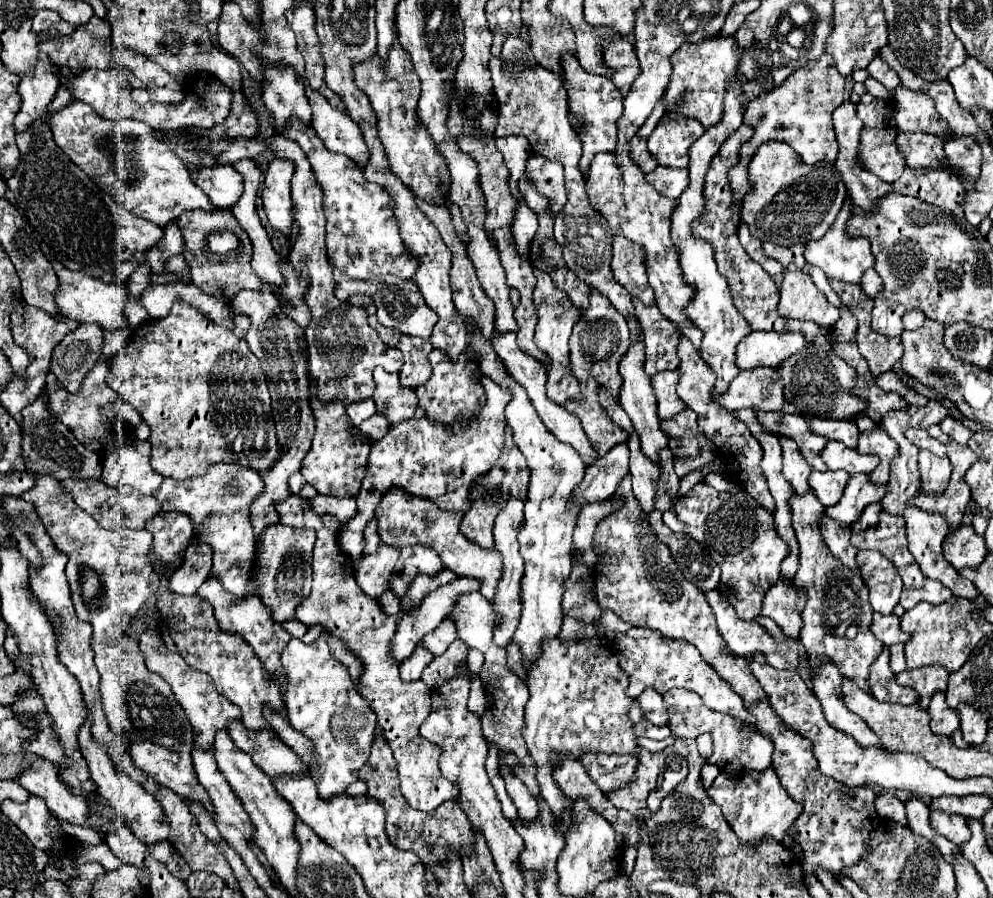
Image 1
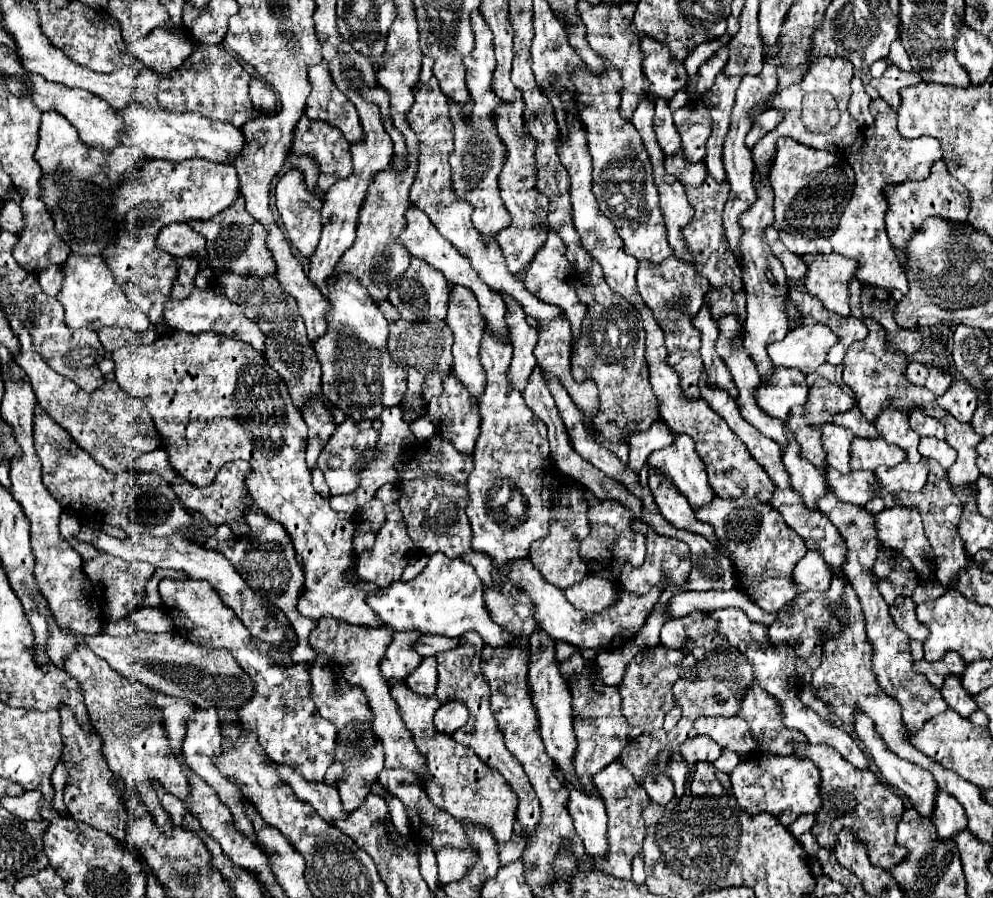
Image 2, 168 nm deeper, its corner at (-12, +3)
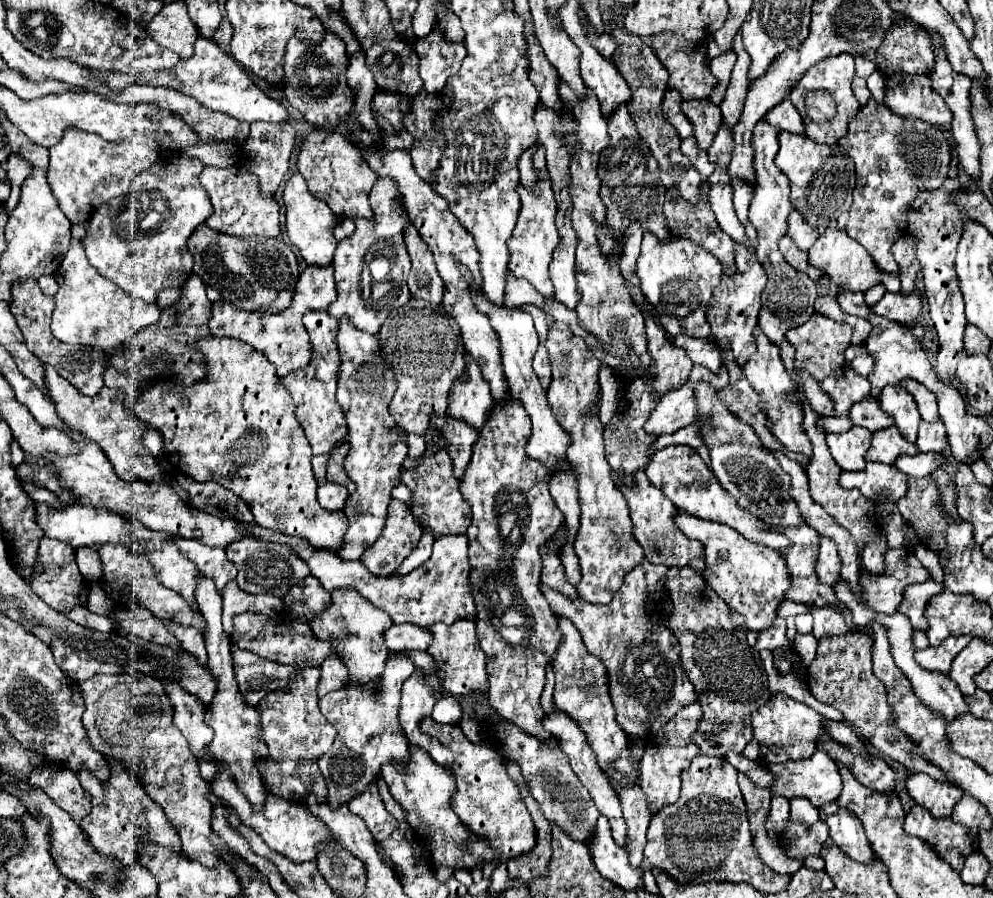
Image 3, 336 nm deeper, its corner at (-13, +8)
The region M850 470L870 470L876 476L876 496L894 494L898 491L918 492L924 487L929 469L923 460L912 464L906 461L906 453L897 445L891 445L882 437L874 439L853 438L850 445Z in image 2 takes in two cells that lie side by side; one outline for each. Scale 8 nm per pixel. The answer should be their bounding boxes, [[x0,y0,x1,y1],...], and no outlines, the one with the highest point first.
[[850,437,906,470],[874,460,929,496]]

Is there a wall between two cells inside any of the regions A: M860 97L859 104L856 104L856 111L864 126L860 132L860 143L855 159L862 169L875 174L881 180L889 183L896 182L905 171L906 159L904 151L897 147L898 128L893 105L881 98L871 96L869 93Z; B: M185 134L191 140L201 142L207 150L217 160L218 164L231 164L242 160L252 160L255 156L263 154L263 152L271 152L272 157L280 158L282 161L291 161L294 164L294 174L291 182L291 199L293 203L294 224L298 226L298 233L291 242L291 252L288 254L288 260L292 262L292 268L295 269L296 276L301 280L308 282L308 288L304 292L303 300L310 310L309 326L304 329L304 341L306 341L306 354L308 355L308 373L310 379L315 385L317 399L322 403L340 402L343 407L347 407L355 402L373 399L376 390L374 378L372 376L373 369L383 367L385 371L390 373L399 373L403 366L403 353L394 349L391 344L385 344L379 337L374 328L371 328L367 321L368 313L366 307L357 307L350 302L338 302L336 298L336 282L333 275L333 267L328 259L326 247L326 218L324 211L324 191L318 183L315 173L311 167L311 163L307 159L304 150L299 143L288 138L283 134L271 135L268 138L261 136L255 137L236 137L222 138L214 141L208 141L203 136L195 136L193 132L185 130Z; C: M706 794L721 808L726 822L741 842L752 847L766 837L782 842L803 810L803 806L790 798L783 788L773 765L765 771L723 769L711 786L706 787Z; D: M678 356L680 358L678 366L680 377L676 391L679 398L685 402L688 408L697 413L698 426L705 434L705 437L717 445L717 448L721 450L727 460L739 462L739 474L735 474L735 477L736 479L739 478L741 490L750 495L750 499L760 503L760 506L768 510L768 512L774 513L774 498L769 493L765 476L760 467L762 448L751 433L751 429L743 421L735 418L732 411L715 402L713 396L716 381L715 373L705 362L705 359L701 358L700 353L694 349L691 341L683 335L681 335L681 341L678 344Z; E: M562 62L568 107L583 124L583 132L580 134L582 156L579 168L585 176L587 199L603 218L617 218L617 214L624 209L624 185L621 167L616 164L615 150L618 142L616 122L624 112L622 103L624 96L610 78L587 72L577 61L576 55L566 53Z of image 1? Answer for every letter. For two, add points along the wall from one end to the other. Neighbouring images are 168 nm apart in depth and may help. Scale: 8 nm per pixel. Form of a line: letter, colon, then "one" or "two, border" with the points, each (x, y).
A: one
B: one
C: one
D: one
E: two, border (614, 151), (598, 152), (589, 162), (585, 175)

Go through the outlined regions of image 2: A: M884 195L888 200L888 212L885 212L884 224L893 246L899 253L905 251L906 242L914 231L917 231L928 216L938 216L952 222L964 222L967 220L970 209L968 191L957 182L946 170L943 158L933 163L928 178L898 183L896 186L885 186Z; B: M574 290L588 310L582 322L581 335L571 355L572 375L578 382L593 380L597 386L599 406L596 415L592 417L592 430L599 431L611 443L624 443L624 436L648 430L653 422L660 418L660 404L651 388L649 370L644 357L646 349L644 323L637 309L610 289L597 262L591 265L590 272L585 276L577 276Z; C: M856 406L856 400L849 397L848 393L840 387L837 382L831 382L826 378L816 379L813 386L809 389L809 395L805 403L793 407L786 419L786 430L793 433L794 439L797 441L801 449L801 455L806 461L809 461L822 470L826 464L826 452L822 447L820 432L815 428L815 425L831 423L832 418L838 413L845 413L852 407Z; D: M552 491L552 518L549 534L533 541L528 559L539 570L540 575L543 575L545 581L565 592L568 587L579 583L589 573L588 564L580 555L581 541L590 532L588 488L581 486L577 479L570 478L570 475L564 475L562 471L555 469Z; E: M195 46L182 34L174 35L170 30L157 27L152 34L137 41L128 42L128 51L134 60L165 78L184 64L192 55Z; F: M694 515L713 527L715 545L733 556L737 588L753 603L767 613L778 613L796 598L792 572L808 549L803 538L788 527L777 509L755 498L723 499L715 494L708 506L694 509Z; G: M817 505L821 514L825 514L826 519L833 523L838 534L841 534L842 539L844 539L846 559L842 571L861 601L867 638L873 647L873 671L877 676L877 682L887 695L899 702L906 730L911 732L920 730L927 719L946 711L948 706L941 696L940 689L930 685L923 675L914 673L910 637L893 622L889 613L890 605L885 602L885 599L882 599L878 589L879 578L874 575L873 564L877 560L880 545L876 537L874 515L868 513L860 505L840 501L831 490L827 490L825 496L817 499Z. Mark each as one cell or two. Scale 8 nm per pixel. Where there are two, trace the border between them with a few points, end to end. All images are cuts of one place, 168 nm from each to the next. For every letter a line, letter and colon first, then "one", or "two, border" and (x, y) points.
A: one
B: one
C: one
D: one
E: one
F: one
G: one

